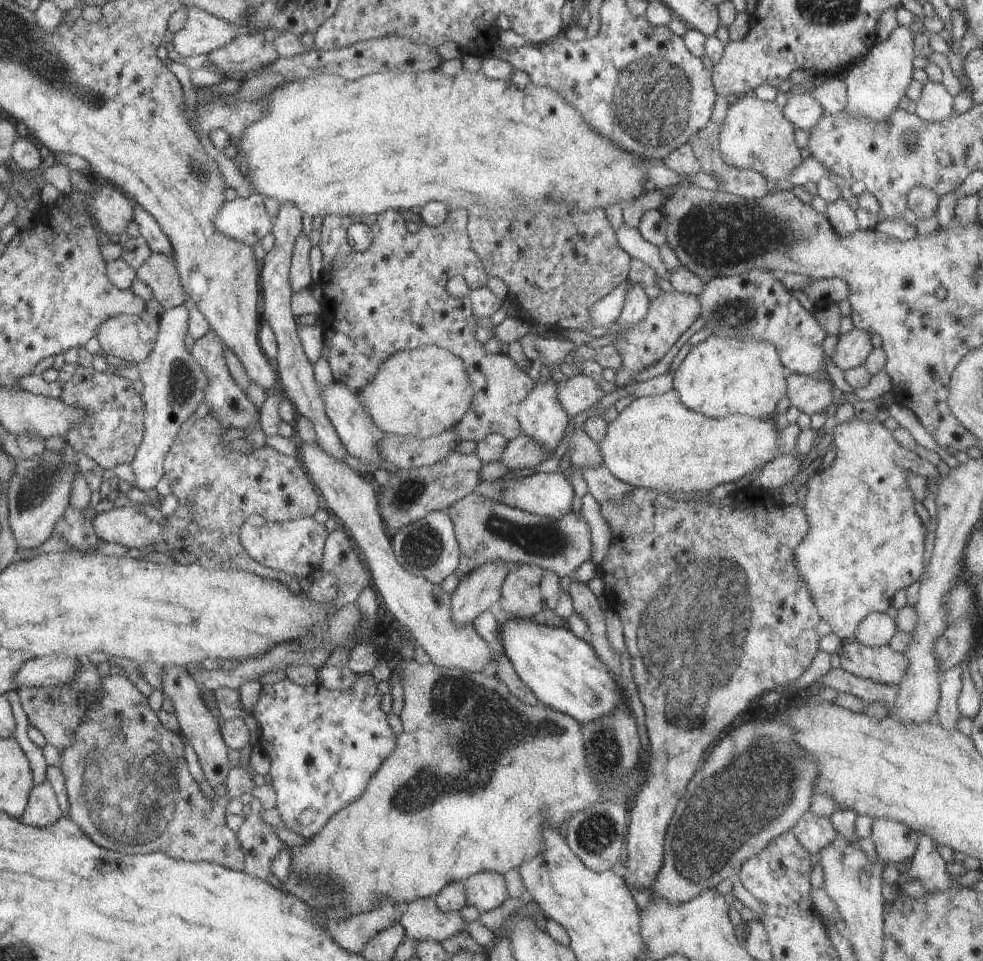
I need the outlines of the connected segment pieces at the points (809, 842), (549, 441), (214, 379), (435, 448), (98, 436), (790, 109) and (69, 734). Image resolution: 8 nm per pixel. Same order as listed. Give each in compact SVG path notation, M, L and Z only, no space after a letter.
M808 809L802 818L791 828L801 847L815 855L828 846L836 836L836 829L825 816L818 816Z
M551 376L545 382L535 383L520 402L517 414L521 431L539 442L549 456L560 444L570 421L558 402L557 384Z
M210 329L202 338L195 339L190 354L200 363L200 366L207 374L209 385L203 402L208 404L210 412L221 422L221 425L226 430L230 428L246 430L246 428L249 428L250 433L246 440L252 442L256 449L266 446L266 434L260 427L255 427L259 410L232 378L225 359L225 344L223 340Z
M452 428L430 438L388 435L379 443L379 449L385 460L395 464L398 469L411 469L444 460L456 450L460 441L458 433Z
M78 364L72 379L63 385L59 398L87 414L87 419L70 429L65 436L76 452L92 458L106 471L124 463L131 464L145 433L145 406L141 395L133 387L133 381Z
M808 93L788 95L787 103L780 107L781 113L795 128L811 130L824 114L823 106Z
M85 658L80 663L79 671L72 684L48 688L22 685L16 688L30 725L36 727L42 733L45 738L44 743L55 746L60 752L70 746L74 740L75 730L83 721L83 716L86 714L90 704L99 695L102 677L98 674L97 666L88 658Z

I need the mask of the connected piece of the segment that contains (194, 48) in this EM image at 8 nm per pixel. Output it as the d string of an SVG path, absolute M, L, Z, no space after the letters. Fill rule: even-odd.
M197 6L185 7L185 11L186 24L174 33L170 48L181 58L198 54L208 55L213 50L225 47L240 33L230 23Z

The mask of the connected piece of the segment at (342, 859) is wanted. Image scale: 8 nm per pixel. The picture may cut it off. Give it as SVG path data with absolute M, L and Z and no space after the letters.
M396 656L396 657L395 657L395 662L396 662L396 667L397 667L397 666L398 666L398 665L402 665L402 666L403 666L403 677L402 677L402 686L403 686L403 697L404 697L404 702L403 702L403 709L402 709L402 710L401 710L401 713L400 713L400 714L399 714L399 716L400 716L400 718L401 718L401 720L402 720L402 724L403 724L403 732L402 732L402 733L400 733L400 734L399 734L399 735L398 735L398 736L397 736L397 745L396 745L396 748L395 748L395 751L394 751L394 752L393 752L393 753L392 753L392 754L391 754L391 755L390 755L390 756L389 756L389 757L388 757L388 758L386 758L386 760L385 760L385 761L384 761L384 762L383 762L383 763L382 763L382 766L380 766L380 768L379 768L379 769L378 769L378 770L377 770L377 771L376 771L376 772L375 772L375 773L374 773L374 776L373 776L373 777L372 777L372 778L370 778L370 780L369 780L369 781L368 781L368 784L367 784L367 787L366 787L366 790L365 790L365 791L364 791L364 794L362 794L362 796L361 796L361 797L360 797L360 798L358 798L358 800L357 800L357 801L356 801L356 802L353 802L353 803L352 803L352 804L349 804L349 805L348 805L348 806L347 806L347 807L346 807L346 808L343 808L343 809L340 809L340 810L339 810L339 811L338 811L338 812L336 812L336 814L333 814L333 815L332 815L332 816L331 816L331 817L330 817L330 818L329 818L329 819L328 819L328 820L327 820L327 821L326 821L326 824L325 824L325 825L324 825L324 826L323 826L323 827L322 827L322 830L321 830L321 831L318 831L318 834L315 834L315 835L314 835L314 838L311 838L311 839L308 839L308 840L307 840L307 841L306 841L306 842L305 842L305 843L304 843L304 844L302 844L302 845L298 845L298 846L295 846L295 847L291 847L291 848L287 848L287 849L288 849L288 852L289 852L289 854L290 854L290 856L291 856L291 864L290 864L290 871L289 871L289 877L290 877L290 872L292 872L292 873L293 873L293 874L294 874L294 875L297 875L297 876L298 876L298 877L299 877L299 878L300 878L300 879L308 879L308 878L309 878L309 877L318 877L318 878L319 878L319 879L325 879L325 880L326 880L326 881L327 881L327 882L328 882L328 883L332 883L332 882L334 882L334 883L337 883L337 884L338 884L338 885L339 885L339 886L340 886L340 887L341 887L341 892L342 892L342 893L343 893L343 912L344 912L344 913L345 913L345 914L346 914L346 915L347 915L347 916L348 916L348 917L349 917L349 916L350 916L350 915L357 915L357 914L358 914L358 913L368 913L368 912L369 912L369 911L371 911L371 910L374 910L374 909L375 909L375 907L380 907L380 906L381 906L381 902L382 902L382 901L384 901L384 900L385 900L385 899L391 899L391 900L392 900L392 901L395 901L395 902L396 902L396 903L398 903L398 904L400 904L400 903L402 903L402 902L407 902L407 903L409 903L409 902L412 902L412 901L413 901L413 900L416 900L416 899L425 899L425 898L428 898L428 897L431 897L431 896L434 896L434 895L435 895L435 894L438 894L438 892L440 892L440 890L442 890L442 889L443 889L443 888L444 888L444 887L445 887L445 886L446 886L446 885L447 885L447 884L450 884L450 883L451 883L451 882L461 882L461 883L463 883L463 882L464 882L464 881L465 881L465 880L466 880L466 879L467 879L467 878L470 878L470 877L471 877L471 876L474 876L474 875L475 875L475 874L476 874L476 873L479 873L479 872L482 872L482 871L490 871L490 872L495 872L495 873L496 873L496 874L501 874L501 875L504 875L504 874L506 874L506 872L508 872L508 871L509 871L509 870L512 870L512 868L518 868L518 867L519 867L519 866L520 866L520 865L521 865L521 864L522 864L522 863L523 863L523 862L526 862L526 861L527 861L527 860L530 860L530 859L533 859L533 858L534 858L534 857L535 857L535 856L538 856L538 855L539 855L539 854L540 854L540 853L543 853L543 852L544 852L544 851L545 851L545 850L546 850L546 849L547 849L547 848L546 848L546 843L545 843L545 836L544 836L544 835L543 835L543 833L544 833L544 832L545 832L545 829L546 829L546 824L548 824L548 826L552 826L552 829L558 829L558 830L560 830L560 829L559 829L559 826L562 826L562 823L563 823L563 822L568 822L568 820L570 820L570 819L571 819L571 818L572 818L572 817L573 817L573 816L574 816L574 814L578 814L578 812L580 812L580 810L584 810L584 808L586 808L586 809L589 809L589 808L590 808L590 806L594 806L594 804L596 804L596 805L597 805L597 804L598 804L598 803L605 803L605 802L609 802L609 803L614 803L614 804L618 804L618 805L622 805L622 806L624 806L624 807L626 807L626 808L629 808L629 806L630 806L630 805L631 805L631 804L632 804L632 803L633 803L633 802L634 802L634 800L635 800L635 798L636 798L636 794L638 794L638 790L640 790L640 788L641 788L641 787L642 787L642 786L643 786L643 785L644 785L644 784L645 784L645 782L646 782L646 780L647 780L647 779L648 779L648 778L649 778L649 777L650 777L650 776L651 776L651 772L650 772L650 771L649 771L649 770L648 770L648 769L647 769L647 768L646 768L646 764L648 764L648 757L647 757L647 756L644 756L644 757L641 757L641 756L640 756L640 762L638 762L638 766L636 766L636 767L632 767L632 768L631 768L631 769L630 769L630 770L629 770L629 771L628 771L628 772L627 772L627 773L626 773L626 774L625 774L625 777L624 777L624 778L623 778L623 780L622 780L622 781L618 781L618 782L617 782L617 785L616 785L616 786L614 786L614 787L608 787L608 788L604 788L604 789L602 789L602 796L600 796L600 788L602 788L602 786L604 786L604 784L607 784L607 782L606 782L606 780L604 780L604 778L602 778L602 776L598 776L598 779L597 779L597 778L596 778L596 777L595 777L595 776L592 776L592 774L593 774L593 770L592 770L592 769L591 769L591 768L590 768L590 765L589 765L589 762L588 762L588 761L587 761L587 756L586 756L586 755L585 755L585 742L584 742L584 739L583 739L583 736L582 736L582 733L581 733L581 725L580 725L580 723L579 723L579 722L578 722L578 721L577 721L577 720L576 720L576 719L573 719L573 718L572 718L572 717L571 717L571 716L568 716L568 714L564 714L564 713L563 713L563 712L560 712L560 711L559 711L559 710L556 710L556 709L553 709L553 708L550 708L550 707L549 707L549 706L546 706L546 705L545 705L545 704L544 704L544 703L542 703L542 702L540 702L540 703L538 703L538 704L537 704L537 705L536 705L536 706L535 706L535 707L533 707L533 706L530 706L530 705L527 705L527 704L526 704L526 703L525 703L525 702L522 702L522 701L521 701L521 700L520 700L520 699L517 699L517 698L516 698L516 697L515 697L515 696L514 696L514 695L513 695L513 694L512 694L512 693L511 693L511 692L510 692L510 691L509 691L509 690L508 690L508 687L507 687L507 686L506 686L506 685L505 685L505 684L504 684L504 683L503 683L503 682L502 682L502 681L501 681L501 680L500 680L500 679L498 679L498 678L496 678L496 677L492 677L492 676L484 676L484 675L480 675L480 674L478 674L478 673L473 673L473 672L466 672L466 671L463 671L463 670L462 670L462 669L457 669L457 668L453 668L453 669L447 669L447 668L440 668L440 667L439 667L439 666L436 666L436 665L435 665L435 664L434 664L434 663L432 663L432 662L431 662L431 663L428 663L428 664L426 664L426 665L420 665L420 664L418 664L418 663L416 663L416 661L415 661L415 660L414 660L414 661L410 661L410 662L407 662L407 663L404 663L404 662L403 662L403 661L400 661L400 660L399 660L399 657L398 657L398 656Z

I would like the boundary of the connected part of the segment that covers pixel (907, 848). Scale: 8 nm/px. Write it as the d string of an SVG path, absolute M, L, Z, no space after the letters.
M873 819L871 838L884 867L910 862L917 851L918 833L896 821Z

